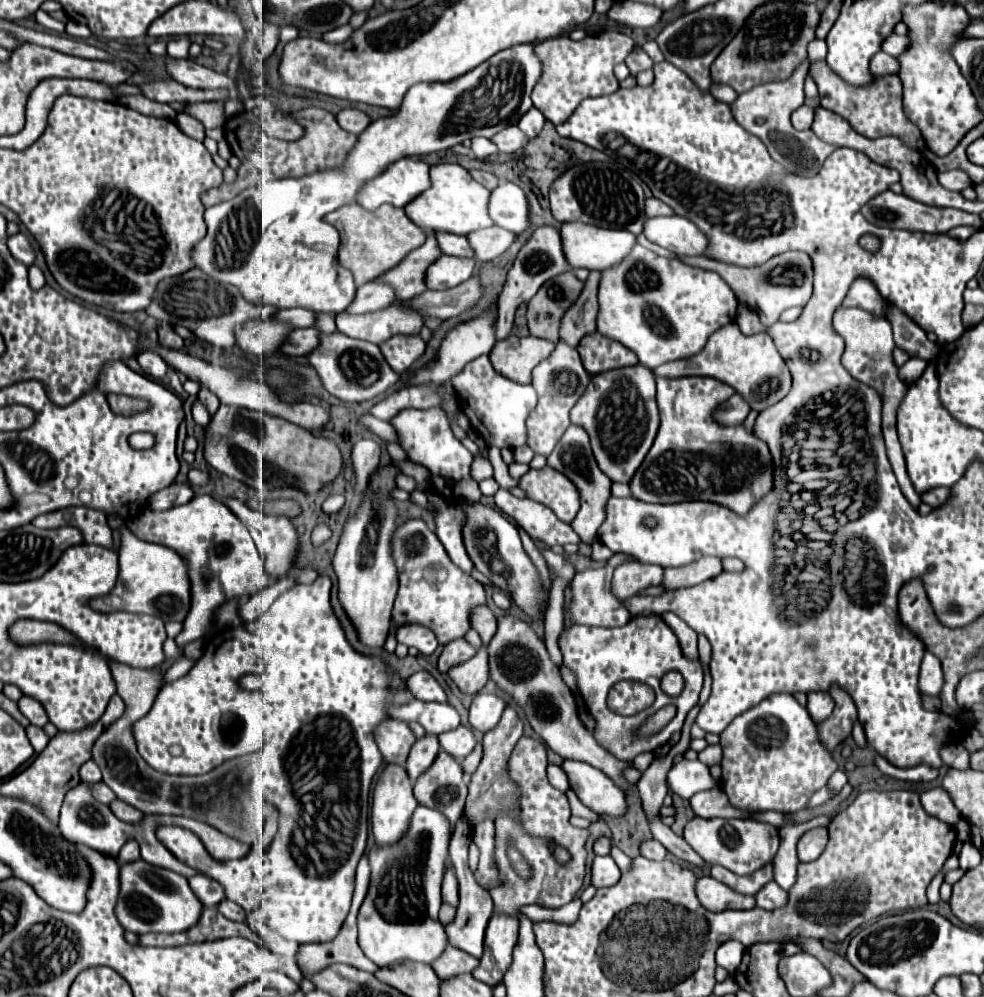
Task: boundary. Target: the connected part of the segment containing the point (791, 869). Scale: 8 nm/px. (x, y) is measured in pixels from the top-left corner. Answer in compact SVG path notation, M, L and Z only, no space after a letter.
M818 818L817 823L813 823L812 820L795 825L795 827L779 829L780 846L773 859L773 873L775 873L777 885L785 891L789 891L797 879L797 865L799 865L797 841L805 832L817 827L827 827L829 824L829 821L826 822L826 818Z

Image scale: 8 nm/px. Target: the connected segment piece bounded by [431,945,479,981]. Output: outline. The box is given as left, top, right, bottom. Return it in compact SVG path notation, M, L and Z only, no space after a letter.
M449 945L445 949L445 953L431 967L443 981L447 981L447 979L463 975L463 973L473 973L477 969L477 965L479 965L479 959Z

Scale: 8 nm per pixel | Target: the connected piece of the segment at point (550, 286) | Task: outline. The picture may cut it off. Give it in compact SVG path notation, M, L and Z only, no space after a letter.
M563 273L547 281L529 301L527 321L531 335L557 343L561 319L565 311L577 301L581 291L583 281L579 281L573 273Z

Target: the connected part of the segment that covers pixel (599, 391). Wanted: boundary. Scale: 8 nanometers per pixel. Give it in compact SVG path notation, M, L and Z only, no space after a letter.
M645 365L601 373L591 383L577 405L571 409L571 423L581 425L591 439L591 449L601 471L615 483L629 483L653 445L659 413L655 403L655 377Z

